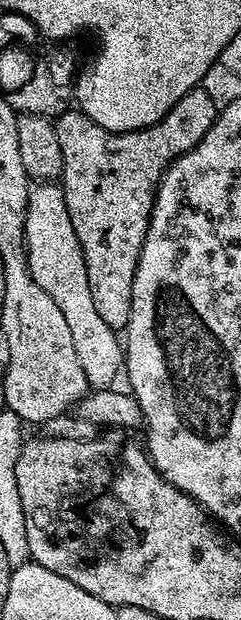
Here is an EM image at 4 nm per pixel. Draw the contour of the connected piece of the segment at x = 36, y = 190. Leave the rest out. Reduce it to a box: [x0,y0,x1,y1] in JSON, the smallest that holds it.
[26,182,124,389]

